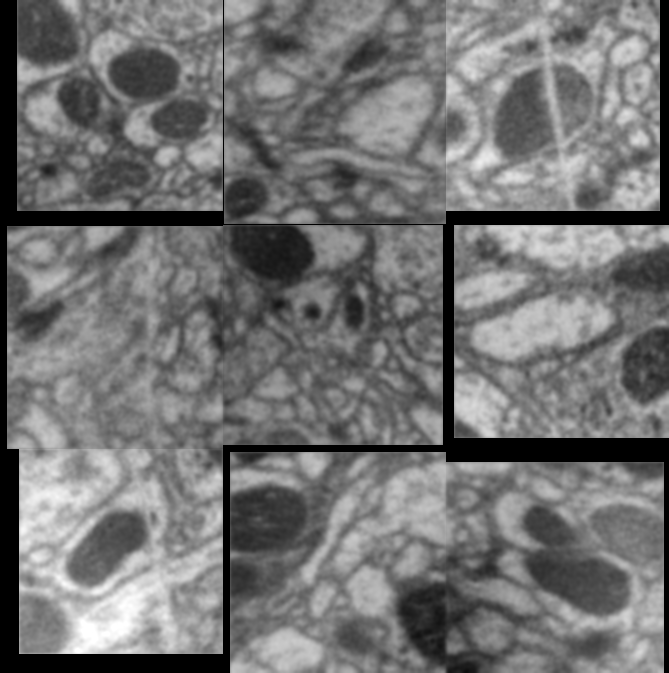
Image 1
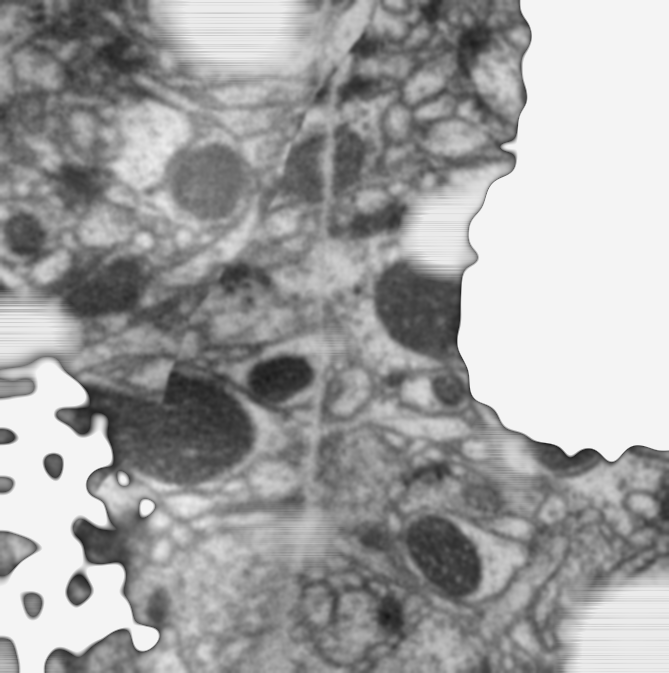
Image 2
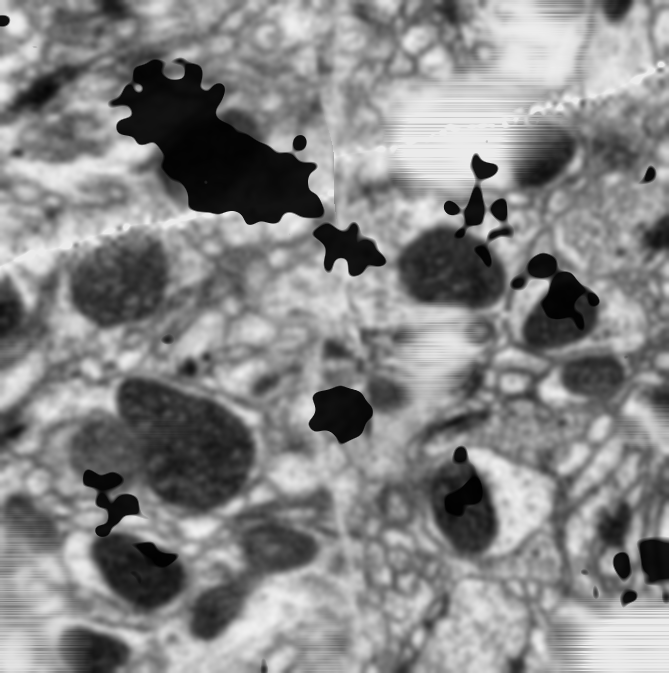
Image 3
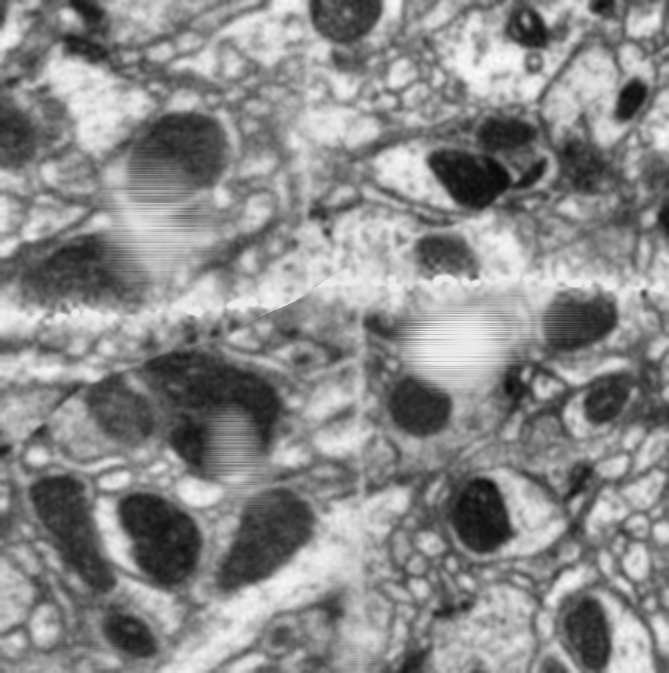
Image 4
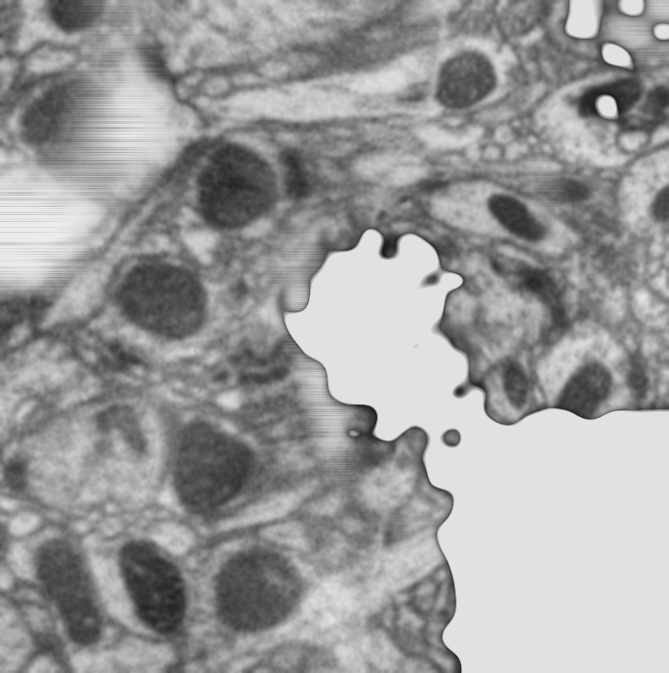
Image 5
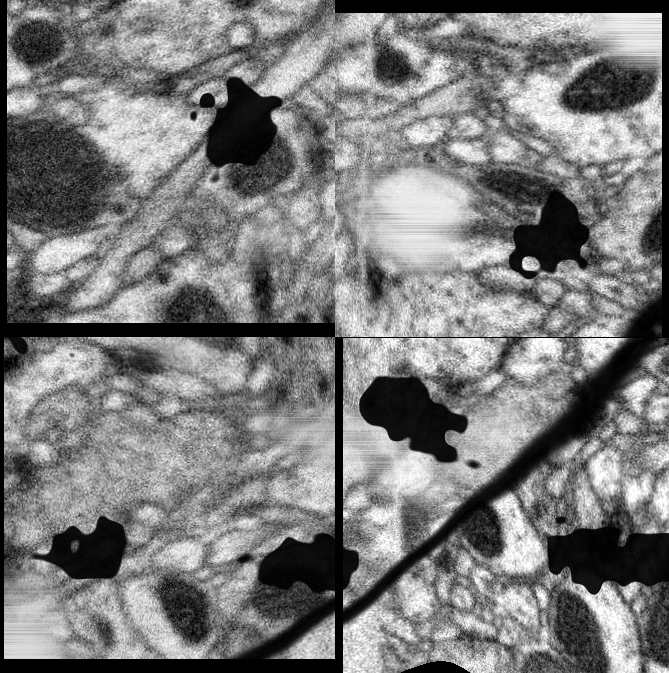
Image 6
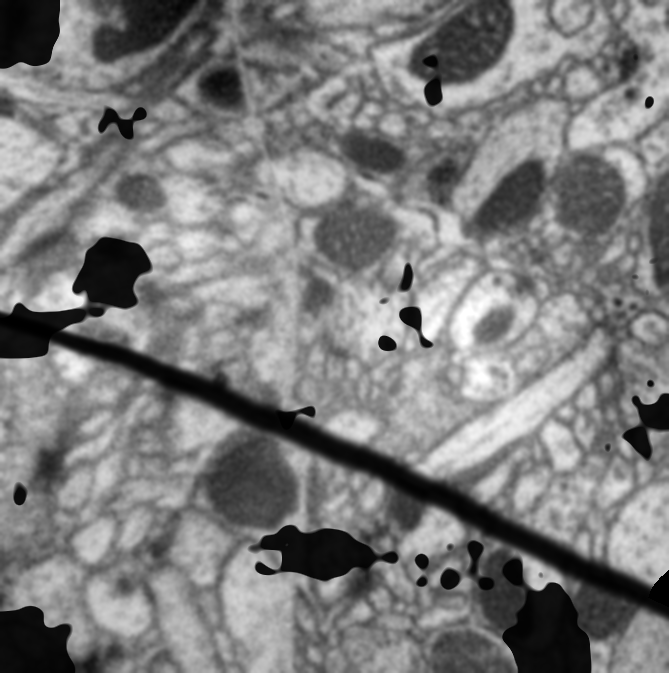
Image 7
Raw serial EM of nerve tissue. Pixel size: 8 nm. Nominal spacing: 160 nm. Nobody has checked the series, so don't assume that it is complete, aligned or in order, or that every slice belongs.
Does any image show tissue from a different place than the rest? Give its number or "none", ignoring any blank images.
none

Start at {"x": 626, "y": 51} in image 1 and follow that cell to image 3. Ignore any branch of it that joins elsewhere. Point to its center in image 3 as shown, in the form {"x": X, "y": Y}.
{"x": 422, "y": 34}

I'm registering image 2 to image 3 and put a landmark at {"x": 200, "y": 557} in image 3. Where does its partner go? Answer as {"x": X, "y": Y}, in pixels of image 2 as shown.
{"x": 159, "y": 541}

